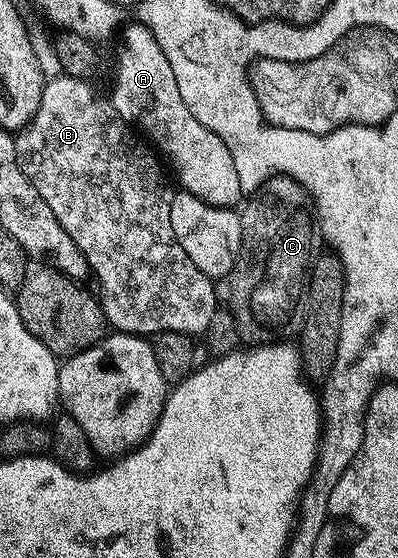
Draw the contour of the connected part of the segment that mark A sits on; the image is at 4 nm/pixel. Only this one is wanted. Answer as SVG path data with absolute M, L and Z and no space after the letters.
M132 24L126 27L121 50L117 53L117 78L113 81L111 94L115 111L140 130L163 157L165 152L164 160L173 164L177 181L181 184L178 186L184 192L221 209L236 206L243 194L239 187L239 171L235 171L235 159L231 159L227 143L187 111L187 103L183 103L183 95L179 95L179 83L175 83L175 71L171 71L163 47L159 47L155 35L151 35L146 25Z

